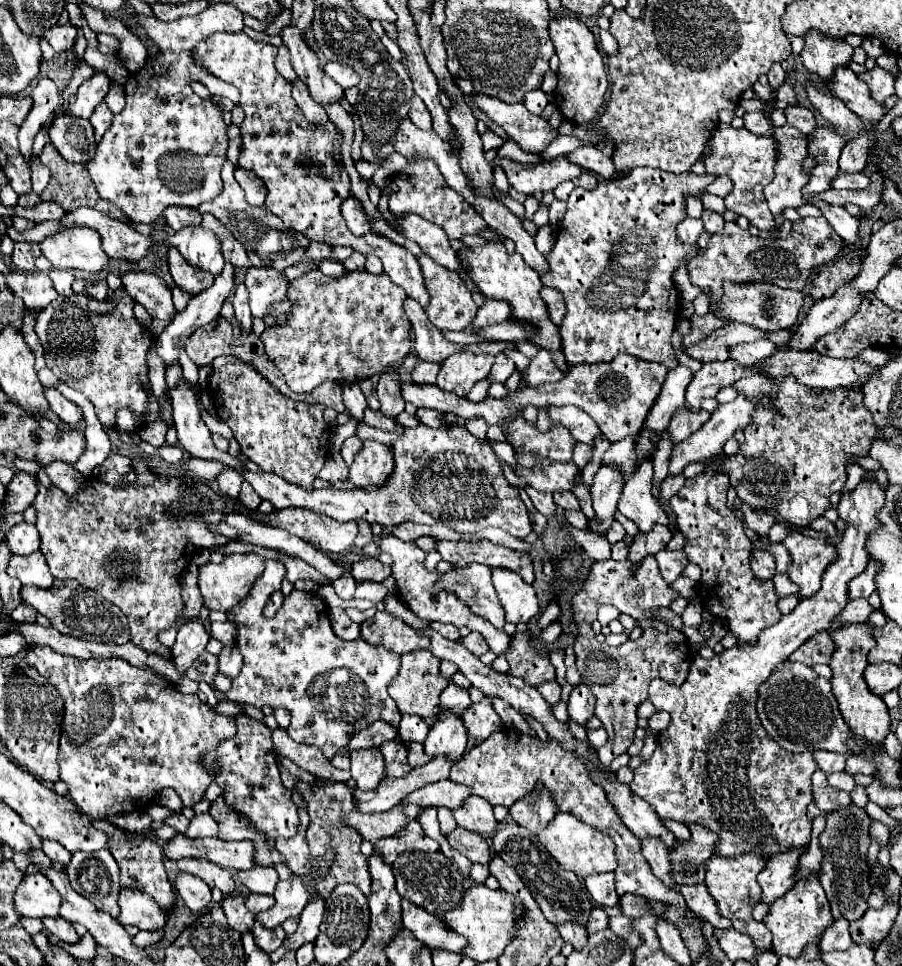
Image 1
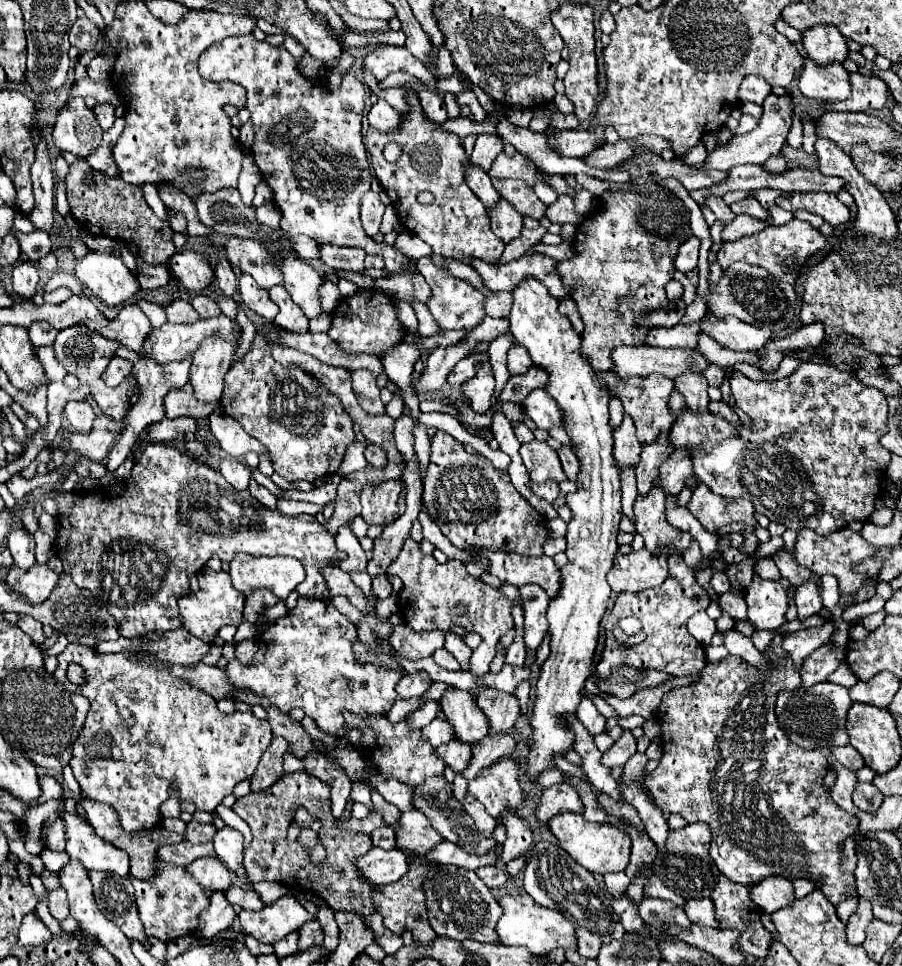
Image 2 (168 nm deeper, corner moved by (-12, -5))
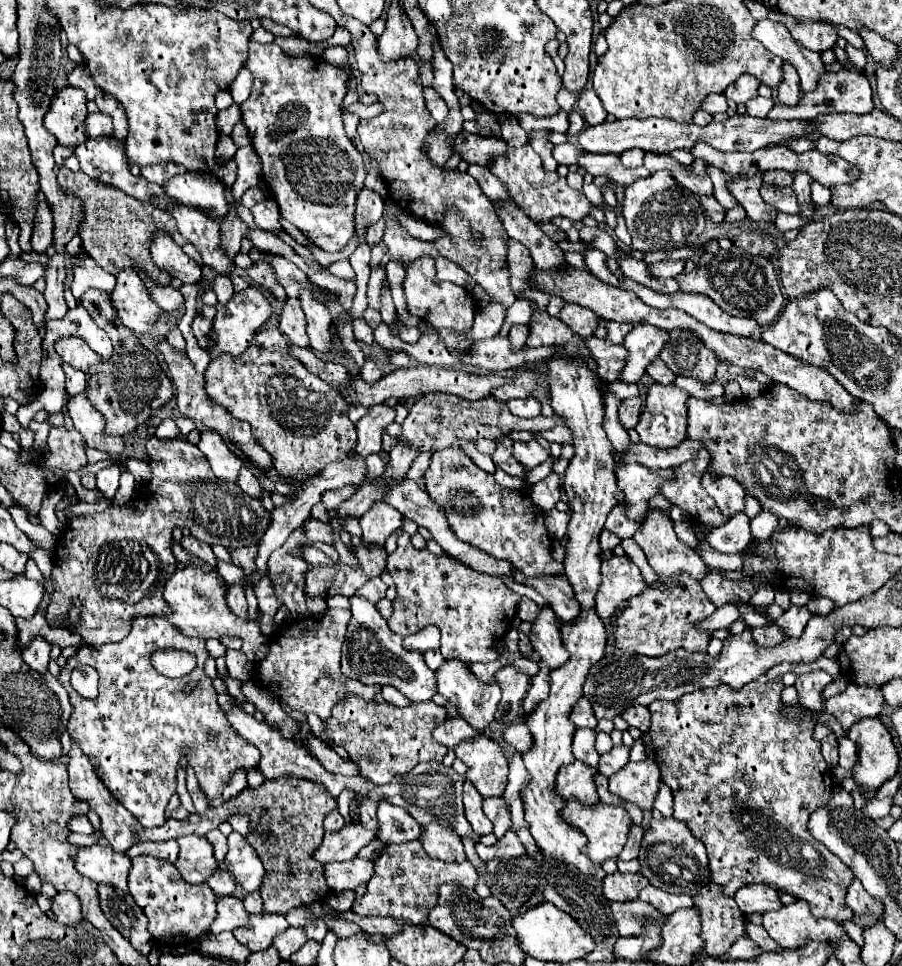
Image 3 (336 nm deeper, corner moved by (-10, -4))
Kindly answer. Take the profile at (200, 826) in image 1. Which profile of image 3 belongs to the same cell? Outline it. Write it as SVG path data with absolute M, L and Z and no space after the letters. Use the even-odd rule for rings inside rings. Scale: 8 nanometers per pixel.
M232 832L228 836L228 848L230 850L226 854L224 864L230 870L230 874L234 876L234 880L246 892L260 892L264 876L266 876L266 870L264 870L262 860L258 858L256 850L238 832Z

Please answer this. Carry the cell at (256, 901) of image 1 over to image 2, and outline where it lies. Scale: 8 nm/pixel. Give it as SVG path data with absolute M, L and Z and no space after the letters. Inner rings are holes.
M232 885L226 891L226 899L232 905L240 905L242 909L248 909L248 911L262 911L262 907L266 905L260 899L260 895L252 887L248 887L248 885Z

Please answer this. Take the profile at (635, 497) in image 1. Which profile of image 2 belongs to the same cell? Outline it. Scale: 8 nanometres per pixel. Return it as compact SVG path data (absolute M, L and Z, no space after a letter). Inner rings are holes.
M652 487L648 495L638 497L634 503L636 515L636 531L644 537L644 547L652 553L666 549L668 545L676 545L682 553L688 549L692 535L672 527L664 517L664 491Z

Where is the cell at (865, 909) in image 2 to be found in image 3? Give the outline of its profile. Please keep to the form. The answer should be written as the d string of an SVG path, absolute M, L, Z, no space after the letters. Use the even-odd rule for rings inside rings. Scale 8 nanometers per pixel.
M854 878L852 884L848 886L846 902L848 902L848 906L854 910L854 914L862 914L864 910L872 910L874 914L880 914L880 910L882 910L882 904L880 904L876 898L872 898L872 896L862 888L862 884L858 882L858 878Z

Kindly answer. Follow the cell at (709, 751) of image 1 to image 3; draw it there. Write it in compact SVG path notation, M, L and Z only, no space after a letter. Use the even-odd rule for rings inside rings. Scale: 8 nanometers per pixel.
M762 676L740 690L718 686L696 690L682 696L678 702L652 702L648 706L652 714L648 734L654 744L654 760L662 780L674 794L672 816L684 822L706 846L710 880L722 886L726 896L732 898L742 886L760 882L774 890L786 890L798 900L806 900L816 918L844 922L852 918L852 910L846 906L846 890L854 874L838 856L830 854L822 842L814 840L806 828L810 814L830 800L834 782L832 776L828 776L830 768L820 754L820 742L812 736L816 722L786 718L780 702L782 690L782 678L770 680Z

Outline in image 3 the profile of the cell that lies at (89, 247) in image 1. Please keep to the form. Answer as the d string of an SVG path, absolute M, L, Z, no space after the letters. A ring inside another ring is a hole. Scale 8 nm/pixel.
M120 270L116 278L112 304L118 310L122 324L138 334L148 334L164 310L150 298L150 292L134 270Z

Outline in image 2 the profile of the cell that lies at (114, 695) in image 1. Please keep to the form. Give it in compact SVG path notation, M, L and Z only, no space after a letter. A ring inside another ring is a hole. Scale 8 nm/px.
M184 627L168 633L148 633L141 639L142 644L138 648L109 654L98 654L93 648L70 643L58 655L58 667L54 671L54 677L68 691L80 693L90 701L86 725L82 727L78 739L74 741L74 757L70 761L74 777L82 789L82 799L100 801L114 807L126 831L140 831L158 825L162 821L160 805L172 795L174 785L182 801L192 801L198 807L198 811L212 813L220 805L220 801L232 793L238 781L252 777L260 761L260 755L266 751L272 739L272 729L268 727L268 721L256 719L250 711L222 713L216 707L214 697L206 695L196 687L190 687L182 679L172 677L168 671L158 671L156 667L144 667L132 659L132 655L136 653L150 653L164 663L180 663L180 661L192 663L190 649L194 647L194 663L198 663L202 655L208 651L206 641L190 635ZM71 662L80 664L84 669L82 685L74 685L68 679L66 669Z

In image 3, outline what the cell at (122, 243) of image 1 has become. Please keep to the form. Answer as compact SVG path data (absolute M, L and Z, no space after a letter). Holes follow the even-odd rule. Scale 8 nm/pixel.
M218 276L212 284L212 290L216 292L218 296L218 304L226 304L232 296L234 296L234 286L232 286L232 280L226 278L226 276Z

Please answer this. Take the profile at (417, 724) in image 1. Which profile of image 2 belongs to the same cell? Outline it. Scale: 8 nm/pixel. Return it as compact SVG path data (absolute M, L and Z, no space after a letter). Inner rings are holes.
M438 717L430 725L422 727L422 735L424 735L424 741L430 743L432 747L444 745L444 743L448 743L448 741L454 739L452 727L444 719L438 719Z

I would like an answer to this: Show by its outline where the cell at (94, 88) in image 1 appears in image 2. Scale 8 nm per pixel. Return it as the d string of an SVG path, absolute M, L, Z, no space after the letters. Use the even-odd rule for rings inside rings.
M98 103L96 107L94 107L94 115L96 115L96 119L98 119L98 123L100 123L100 127L106 131L108 127L112 127L112 123L114 123L114 111L116 111L116 107L112 105L112 103Z

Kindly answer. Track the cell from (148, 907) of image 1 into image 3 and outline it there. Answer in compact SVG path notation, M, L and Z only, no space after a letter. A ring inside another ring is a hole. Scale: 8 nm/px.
M138 856L132 860L128 886L134 902L148 918L148 932L156 942L188 936L188 940L196 940L210 930L210 922L216 918L216 894L206 884L188 884L178 870L158 858Z

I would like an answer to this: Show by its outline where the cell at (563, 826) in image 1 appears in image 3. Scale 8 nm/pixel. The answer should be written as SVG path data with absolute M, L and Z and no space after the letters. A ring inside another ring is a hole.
M568 798L564 810L562 810L564 818L576 826L580 832L586 834L588 838L588 846L586 846L586 854L592 862L604 862L606 858L618 856L628 840L628 832L632 826L632 820L626 812L624 806L610 806L610 804L594 804L594 806L582 806L582 802L578 802L578 798Z

